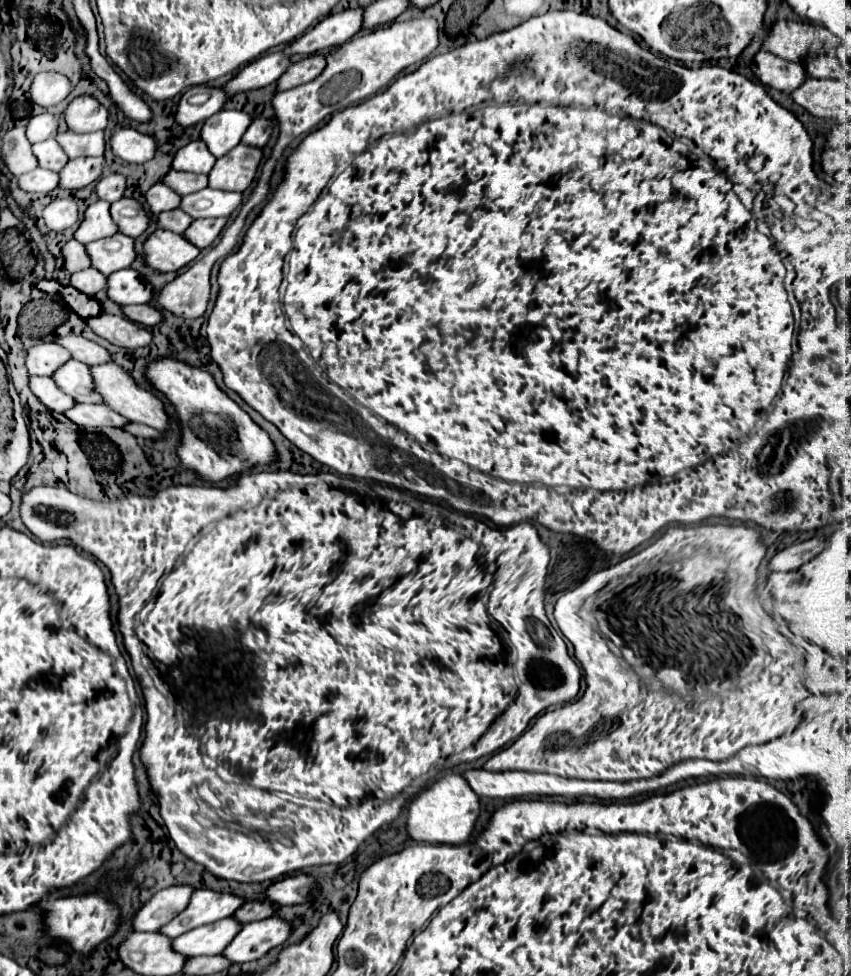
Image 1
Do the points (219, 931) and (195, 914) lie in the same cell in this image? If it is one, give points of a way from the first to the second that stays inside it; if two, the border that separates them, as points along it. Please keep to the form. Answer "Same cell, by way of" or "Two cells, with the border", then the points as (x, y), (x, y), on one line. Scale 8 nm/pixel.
Two cells, with the border (171, 939), (184, 934), (184, 932), (192, 931), (194, 928), (213, 924), (218, 920), (231, 917)

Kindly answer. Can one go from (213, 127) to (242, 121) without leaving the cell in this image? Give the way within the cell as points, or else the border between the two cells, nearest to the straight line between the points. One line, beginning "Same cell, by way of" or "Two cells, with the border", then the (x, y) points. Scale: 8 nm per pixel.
Same cell, by way of (226, 121)

